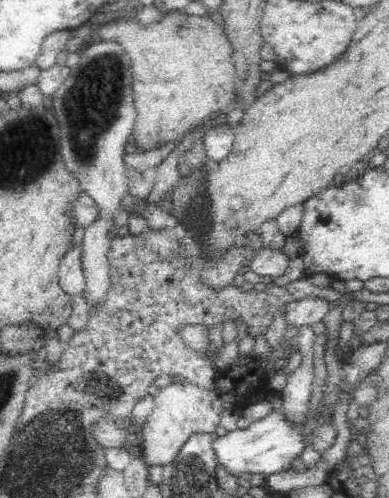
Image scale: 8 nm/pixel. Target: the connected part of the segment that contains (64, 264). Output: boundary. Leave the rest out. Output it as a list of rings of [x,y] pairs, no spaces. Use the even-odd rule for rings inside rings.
[[[72,244],[58,268],[59,285],[71,296],[81,293],[86,285],[83,265],[81,265],[82,259],[82,246]]]

